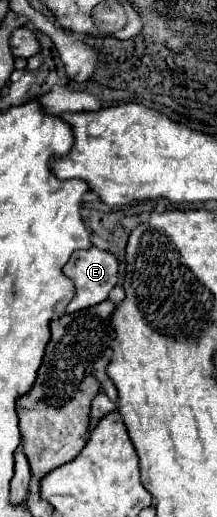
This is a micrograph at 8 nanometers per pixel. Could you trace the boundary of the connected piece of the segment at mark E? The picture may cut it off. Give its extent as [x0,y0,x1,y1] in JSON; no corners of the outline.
[63,247,117,313]

